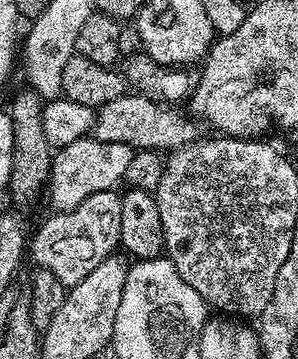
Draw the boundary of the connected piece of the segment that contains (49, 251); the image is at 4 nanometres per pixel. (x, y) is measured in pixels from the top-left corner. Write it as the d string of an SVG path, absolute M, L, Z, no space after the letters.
M109 189L88 195L88 199L72 211L51 212L51 217L35 233L33 230L28 241L28 253L31 258L34 256L34 265L52 271L67 287L80 283L84 275L100 267L100 263L119 248L121 202L121 196Z

